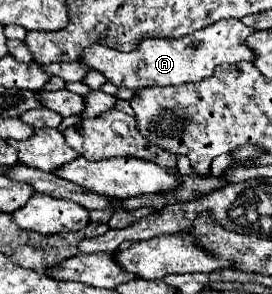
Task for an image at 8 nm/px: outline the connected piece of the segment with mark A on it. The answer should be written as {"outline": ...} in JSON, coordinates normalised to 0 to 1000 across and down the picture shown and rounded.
{"outline":[[[816,65],[743,105],[662,133],[529,133],[493,173],[434,173],[390,153],[346,153],[309,173],[301,214],[368,241],[404,282],[471,303],[529,303],[559,289],[676,289],[772,262],[794,221],[934,207],[934,173],[904,160],[904,126],[934,99],[904,92],[882,65]]]}

